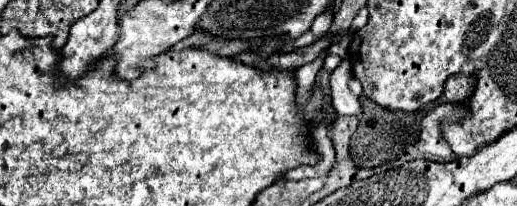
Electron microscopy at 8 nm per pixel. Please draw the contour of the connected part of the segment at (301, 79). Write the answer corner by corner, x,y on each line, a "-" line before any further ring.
327,46
325,50
321,50
321,54
319,54
311,64
305,64
305,66
301,66
301,68
295,70
295,74
297,74
297,86
299,86
299,98
301,98
301,104
307,102
309,88
313,86
313,80
315,80
317,72
323,68
323,62
325,62
325,56
327,56
327,50
329,50
329,46

